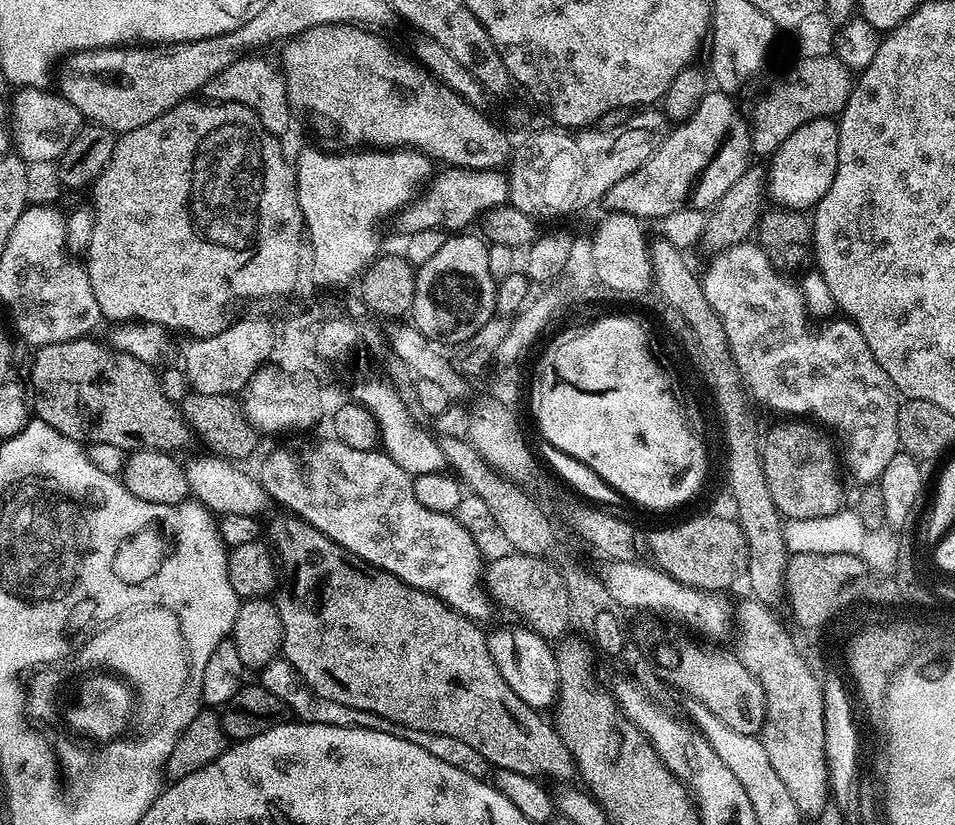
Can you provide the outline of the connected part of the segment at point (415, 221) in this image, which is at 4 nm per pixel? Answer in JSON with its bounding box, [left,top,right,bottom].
[395,167,509,234]

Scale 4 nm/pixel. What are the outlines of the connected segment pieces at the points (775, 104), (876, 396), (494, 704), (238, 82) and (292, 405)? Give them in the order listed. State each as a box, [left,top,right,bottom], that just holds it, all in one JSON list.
[[750,54,854,157],[702,243,902,485],[274,518,573,778],[206,54,294,138],[242,362,322,433]]

